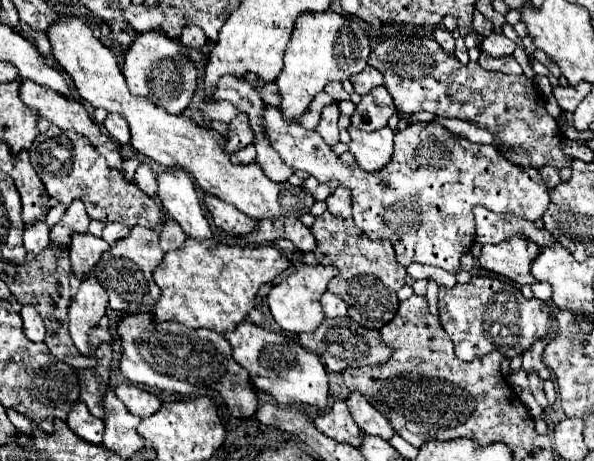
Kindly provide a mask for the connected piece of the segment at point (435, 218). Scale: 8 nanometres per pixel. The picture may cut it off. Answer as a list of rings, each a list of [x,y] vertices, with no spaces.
[[[267,106],[263,110],[265,118],[265,130],[271,144],[277,154],[283,158],[285,164],[293,166],[295,170],[305,170],[311,176],[315,176],[319,182],[327,180],[339,180],[339,184],[351,188],[353,196],[353,220],[355,224],[371,238],[383,238],[393,242],[397,260],[403,266],[409,266],[411,262],[419,264],[431,264],[439,266],[451,274],[457,274],[461,270],[459,258],[461,254],[471,250],[471,244],[475,242],[475,220],[473,220],[473,206],[481,204],[491,212],[501,214],[513,214],[525,220],[539,220],[549,204],[549,190],[545,188],[545,182],[541,174],[535,168],[519,168],[511,164],[507,158],[503,158],[495,146],[489,144],[473,144],[461,136],[455,136],[447,128],[443,128],[437,122],[425,122],[425,124],[409,124],[405,130],[395,134],[395,154],[393,160],[385,166],[385,170],[379,172],[365,172],[359,164],[343,164],[327,144],[323,144],[323,138],[315,130],[305,130],[303,126],[295,122],[285,122],[281,112],[273,106]]]

